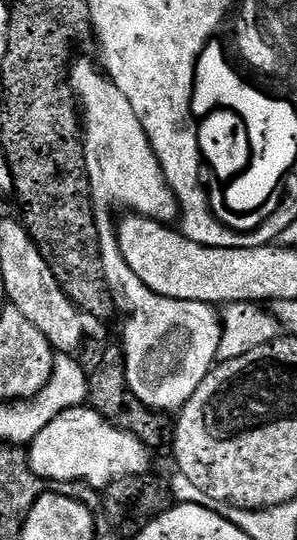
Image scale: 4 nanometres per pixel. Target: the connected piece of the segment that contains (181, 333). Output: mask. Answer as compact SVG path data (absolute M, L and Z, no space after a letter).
M78 60L70 65L69 83L81 109L83 163L91 182L94 207L99 209L95 221L99 227L103 276L116 309L127 315L121 341L127 385L146 408L160 414L175 414L193 398L197 386L205 382L219 360L223 322L220 313L210 304L165 298L149 290L125 262L119 249L116 221L111 221L110 214L102 212L102 208L116 204L127 208L123 210L160 222L171 222L175 215L180 215L181 209L141 126L141 118L137 118L137 110L129 106L129 98L117 90L111 77L101 71L96 61L95 65L91 60Z

